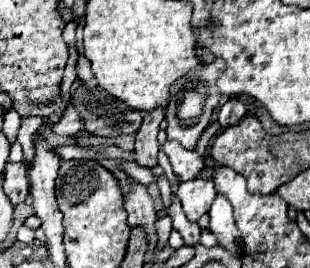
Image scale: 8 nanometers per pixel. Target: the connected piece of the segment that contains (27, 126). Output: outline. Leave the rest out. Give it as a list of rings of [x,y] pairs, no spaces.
[[[24,117],[21,118],[21,126],[18,130],[17,140],[20,142],[23,149],[23,162],[26,167],[32,163],[34,157],[32,135],[36,130],[45,125],[46,122],[40,117]]]

